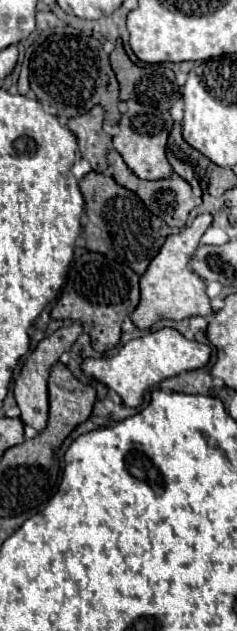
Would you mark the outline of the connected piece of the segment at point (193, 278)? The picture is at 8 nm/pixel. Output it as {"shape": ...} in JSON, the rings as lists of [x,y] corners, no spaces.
{"shape":[[[202,214],[195,218],[192,225],[183,227],[181,233],[173,233],[165,239],[157,257],[149,263],[145,275],[141,277],[141,301],[137,309],[131,313],[131,321],[139,329],[149,329],[159,319],[183,321],[193,315],[211,315],[211,303],[205,293],[205,281],[193,273],[191,257],[200,245],[201,237],[211,225],[211,214]]]}

